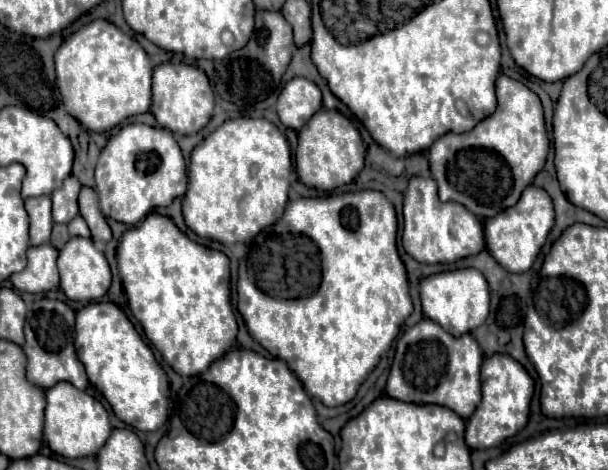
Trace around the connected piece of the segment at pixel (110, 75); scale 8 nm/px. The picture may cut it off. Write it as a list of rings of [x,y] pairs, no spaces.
[[[93,20],[85,24],[81,30],[77,30],[71,38],[67,38],[55,54],[55,68],[57,68],[57,86],[67,112],[91,132],[109,132],[125,118],[145,114],[151,106],[153,64],[147,52],[139,46],[137,40],[133,40],[107,20]]]

